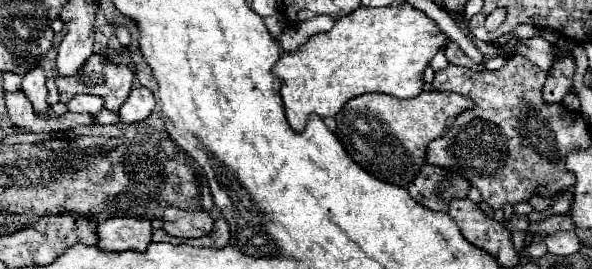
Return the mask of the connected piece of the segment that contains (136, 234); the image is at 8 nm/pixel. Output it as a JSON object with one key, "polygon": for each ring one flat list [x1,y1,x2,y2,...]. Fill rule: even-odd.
{"polygon":[[114,217,98,223,98,247,104,251,146,251,152,225,146,217]]}

